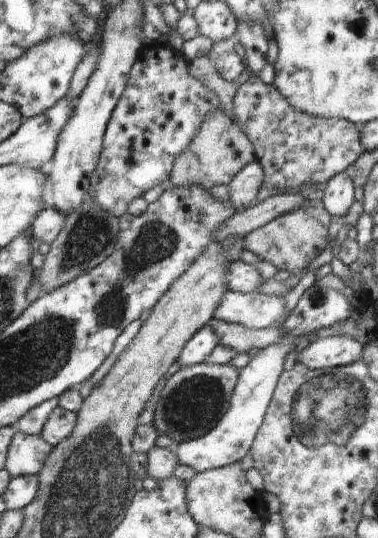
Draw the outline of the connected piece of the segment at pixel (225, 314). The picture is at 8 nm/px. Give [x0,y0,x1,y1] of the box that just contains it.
[213,291,289,329]

